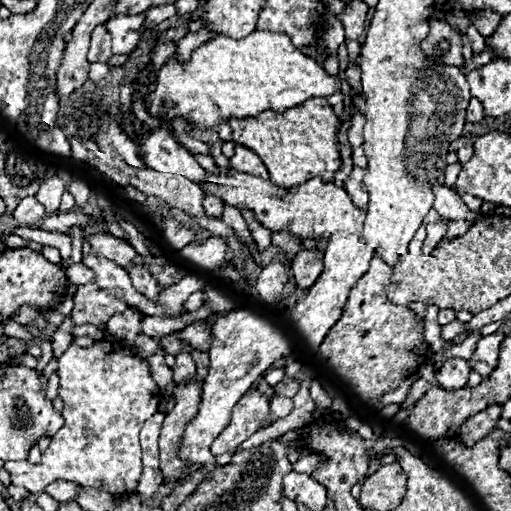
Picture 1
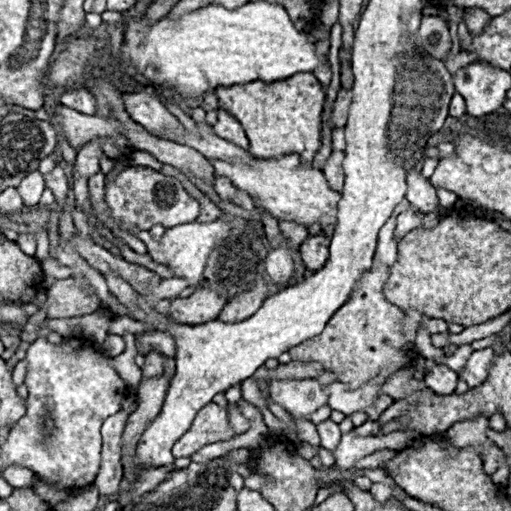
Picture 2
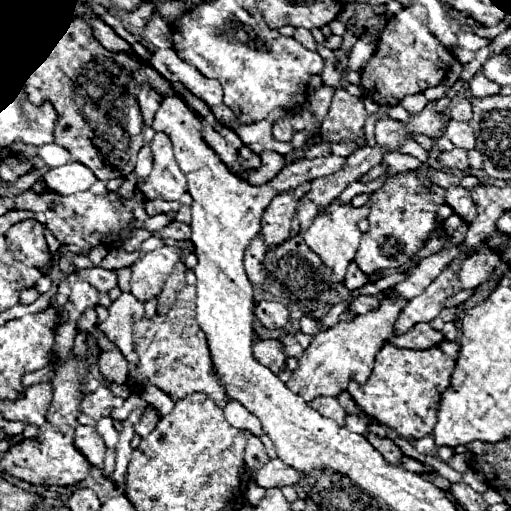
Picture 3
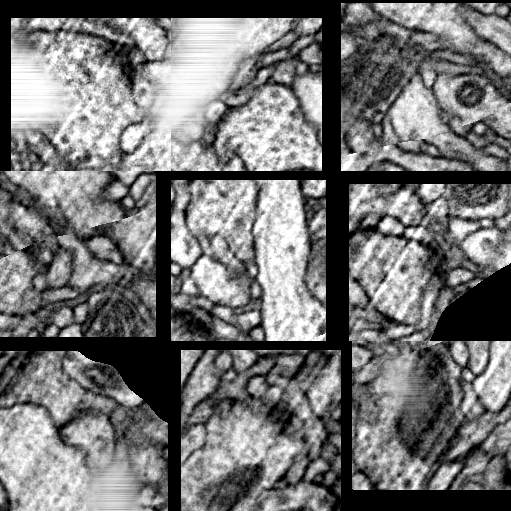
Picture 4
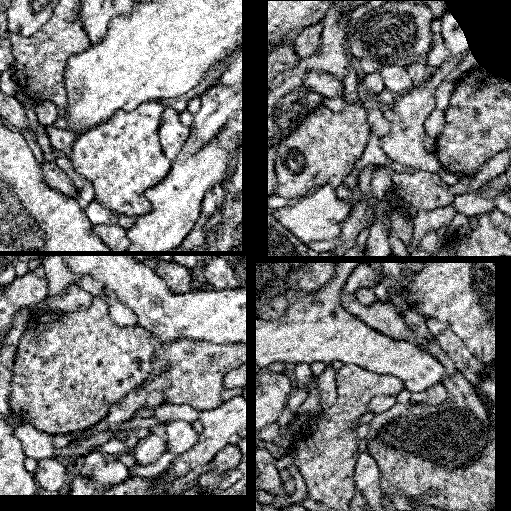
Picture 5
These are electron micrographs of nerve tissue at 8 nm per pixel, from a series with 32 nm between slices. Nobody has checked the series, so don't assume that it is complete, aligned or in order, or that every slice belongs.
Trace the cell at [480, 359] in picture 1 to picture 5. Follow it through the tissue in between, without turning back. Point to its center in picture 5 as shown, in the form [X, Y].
[107, 471]

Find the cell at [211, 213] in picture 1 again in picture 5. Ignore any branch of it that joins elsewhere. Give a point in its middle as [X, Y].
[212, 201]

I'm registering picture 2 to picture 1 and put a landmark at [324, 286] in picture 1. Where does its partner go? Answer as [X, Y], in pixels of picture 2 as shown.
[330, 271]

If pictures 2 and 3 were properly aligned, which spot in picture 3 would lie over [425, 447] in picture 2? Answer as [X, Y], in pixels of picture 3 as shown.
[46, 357]

